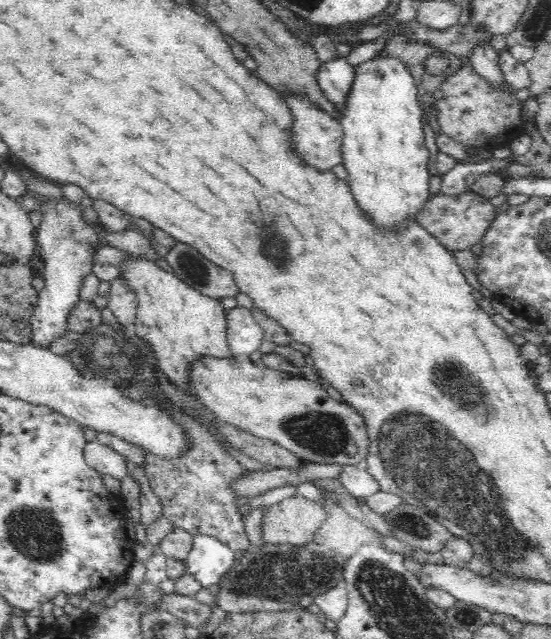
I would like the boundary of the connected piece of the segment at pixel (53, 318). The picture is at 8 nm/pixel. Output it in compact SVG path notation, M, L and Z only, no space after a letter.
M51 199L45 200L45 208L43 208L43 222L38 227L37 243L39 246L39 252L45 260L45 290L41 290L38 293L38 304L31 317L31 328L33 328L33 340L35 340L35 346L43 348L52 348L52 345L56 344L62 337L70 333L69 316L73 312L73 308L77 306L82 290L82 282L92 273L92 268L98 263L98 251L107 243L107 232L103 232L101 226L87 226L83 220L81 220L81 210L75 208L73 202L69 200L53 201Z

